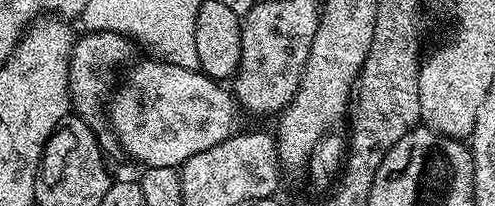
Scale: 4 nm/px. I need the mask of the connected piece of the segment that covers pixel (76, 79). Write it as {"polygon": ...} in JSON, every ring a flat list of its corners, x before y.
{"polygon":[[86,30,84,34,82,39,80,36,74,42,73,52,69,58,69,102,75,115,86,125,100,129,107,123,106,104,112,90,112,71,116,67,124,68,134,62,135,43,128,35,120,35,114,31]]}

